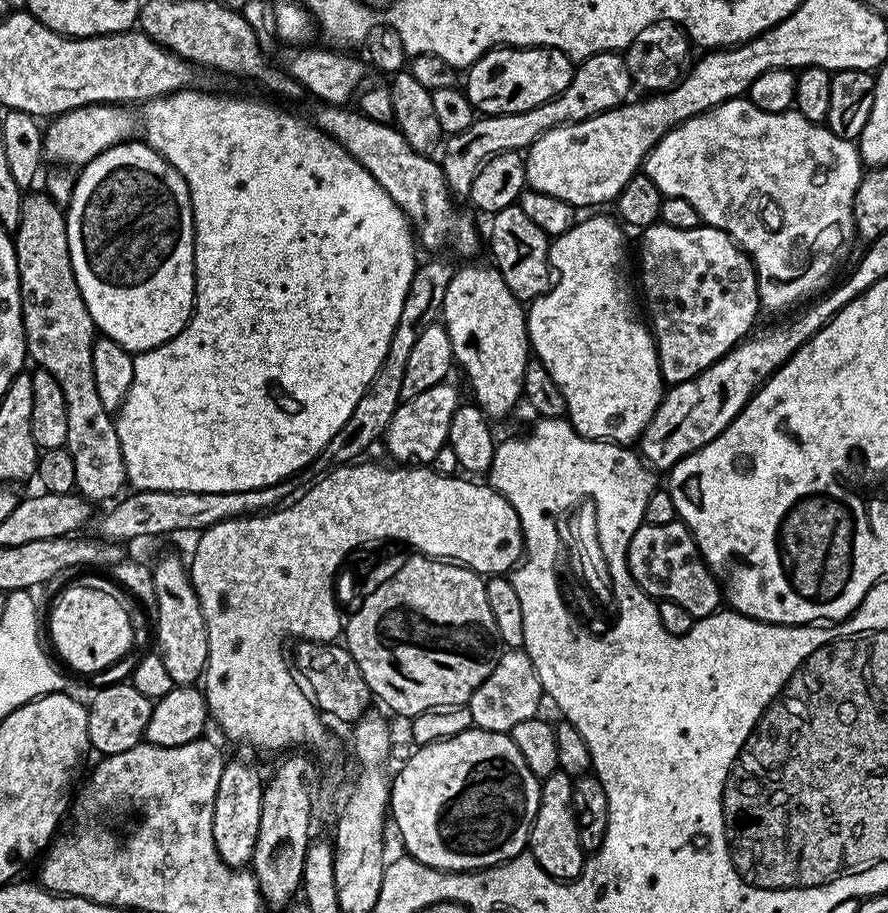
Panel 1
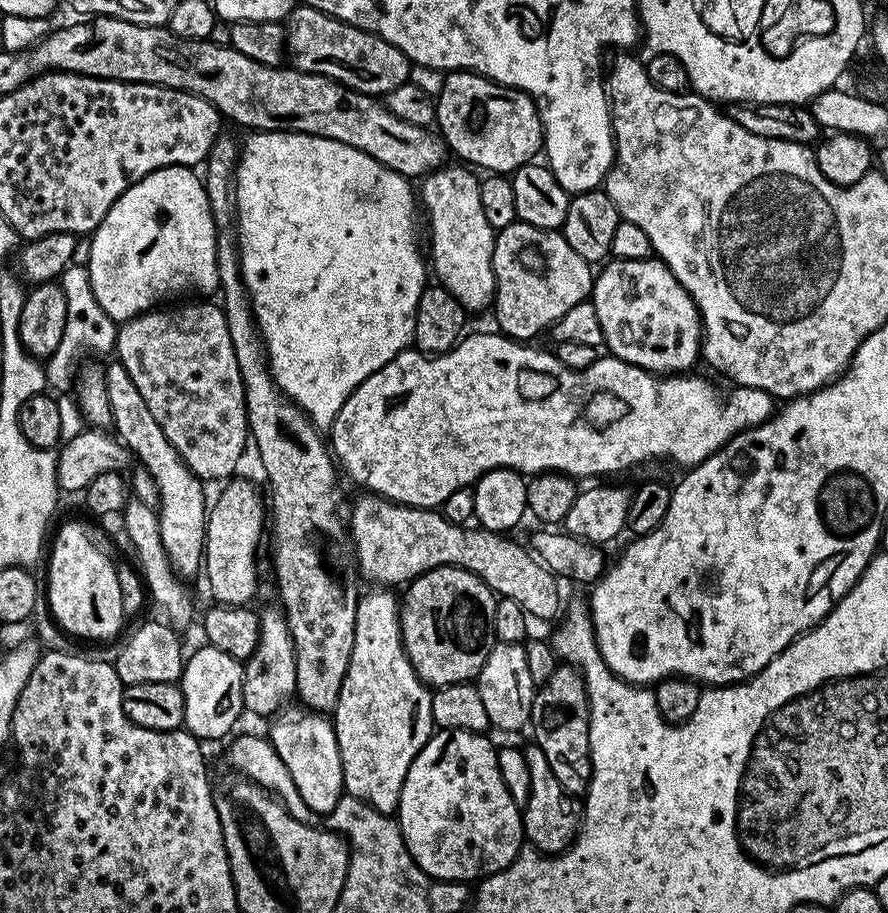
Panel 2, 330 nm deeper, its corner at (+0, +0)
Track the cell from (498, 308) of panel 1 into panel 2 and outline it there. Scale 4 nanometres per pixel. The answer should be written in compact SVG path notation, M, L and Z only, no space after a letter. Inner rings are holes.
M449 163L447 166L442 168L437 168L435 172L428 173L427 176L423 177L422 183L424 184L421 188L418 188L418 196L422 201L424 199L424 204L428 207L428 216L432 219L432 260L430 256L430 268L436 271L436 276L438 279L439 287L445 288L450 294L454 294L454 298L459 302L465 310L469 313L480 312L483 308L491 309L493 307L494 301L496 299L496 279L494 278L494 270L492 269L492 251L496 245L496 238L494 235L494 230L490 226L490 222L486 222L486 214L482 214L482 194L480 193L480 180L478 179L477 173L473 171L471 167L461 166L459 163L452 164Z

